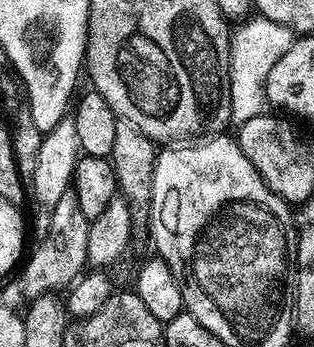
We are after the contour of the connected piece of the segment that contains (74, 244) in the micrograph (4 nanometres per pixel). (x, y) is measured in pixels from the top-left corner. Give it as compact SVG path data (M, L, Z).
M73 190L61 195L60 202L56 202L49 209L51 226L46 237L38 243L38 249L29 256L21 269L21 283L31 297L44 295L60 290L60 287L69 286L83 275L87 267L86 255L88 254L88 232L91 220L86 217L84 210L80 210L80 202Z

